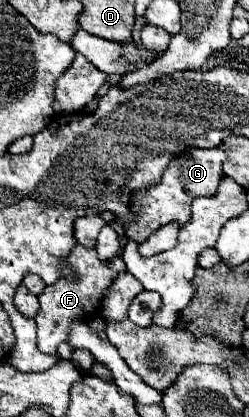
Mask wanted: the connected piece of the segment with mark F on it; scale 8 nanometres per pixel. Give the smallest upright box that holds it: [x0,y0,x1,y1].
[35,243,125,353]

